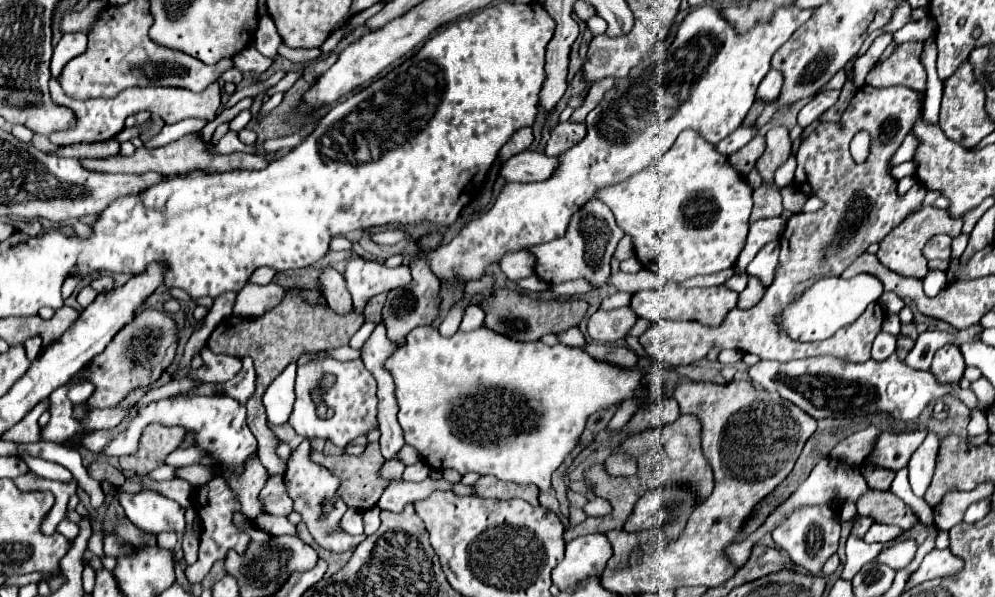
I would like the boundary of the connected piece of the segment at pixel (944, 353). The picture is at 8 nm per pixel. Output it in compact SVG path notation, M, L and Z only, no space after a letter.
M945 344L943 348L937 350L933 364L931 364L931 374L937 378L941 384L957 384L963 376L965 370L965 360L955 344Z

